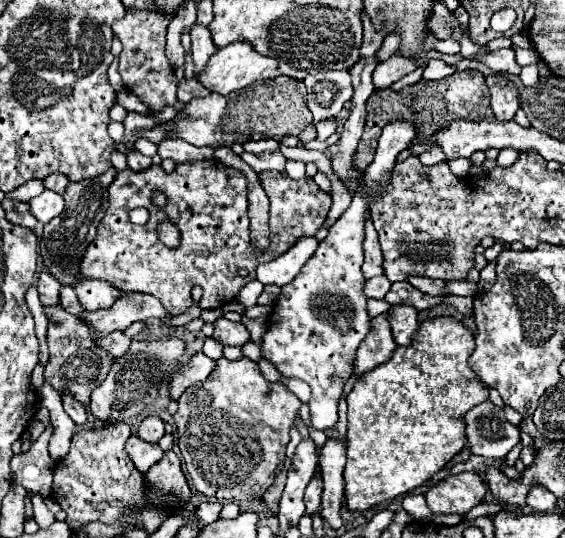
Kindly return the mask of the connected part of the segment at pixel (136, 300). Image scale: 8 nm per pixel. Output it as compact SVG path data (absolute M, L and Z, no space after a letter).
M125 292L111 308L97 310L97 312L85 312L79 316L85 324L93 326L95 336L107 336L115 330L125 330L133 322L147 318L169 318L169 312L165 312L163 304L151 296L151 294L137 294L137 292Z

